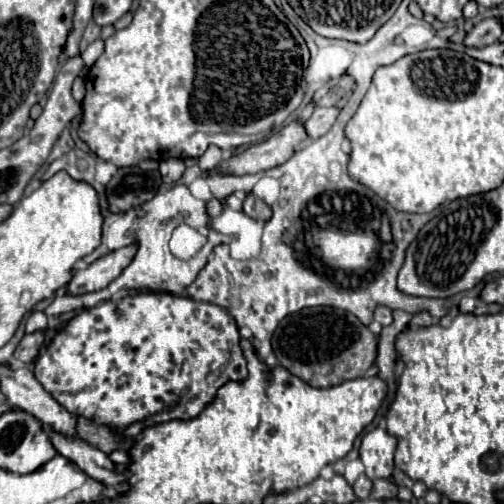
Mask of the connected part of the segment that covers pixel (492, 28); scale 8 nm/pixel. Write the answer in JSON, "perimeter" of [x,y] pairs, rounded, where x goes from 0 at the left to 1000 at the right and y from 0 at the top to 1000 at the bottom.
{"perimeter":[[[958,38],[954,46],[946,46],[938,54],[935,65],[923,69],[923,77],[919,77],[915,89],[954,97],[954,93],[966,93],[966,89],[982,85],[994,73],[994,65],[998,65],[998,58],[990,54],[986,38]]]}

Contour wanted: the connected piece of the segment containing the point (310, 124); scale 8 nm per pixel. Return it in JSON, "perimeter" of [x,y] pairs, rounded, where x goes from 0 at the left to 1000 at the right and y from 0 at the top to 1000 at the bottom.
{"perimeter":[[[625,212],[625,224],[605,244],[613,276],[629,276],[645,268],[661,252],[673,220],[677,220],[673,212]]]}

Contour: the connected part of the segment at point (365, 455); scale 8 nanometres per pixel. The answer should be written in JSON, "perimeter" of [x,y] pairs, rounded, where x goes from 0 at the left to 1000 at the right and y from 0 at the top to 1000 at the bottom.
{"perimeter":[[[760,851],[732,855],[712,887],[712,907],[724,923],[724,942],[744,950],[772,950],[780,942],[780,903],[788,891],[788,871]]]}

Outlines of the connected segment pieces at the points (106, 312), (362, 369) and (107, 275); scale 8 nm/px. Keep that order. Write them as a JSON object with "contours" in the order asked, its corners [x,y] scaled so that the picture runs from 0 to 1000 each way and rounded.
{"contours":[[[[292,577],[292,581],[252,585],[244,593],[216,593],[216,597],[204,597],[204,605],[196,601],[196,605],[181,609],[177,617],[161,617],[157,625],[149,625],[129,645],[129,653],[121,653],[105,669],[93,696],[69,716],[65,740],[69,740],[73,756],[89,768],[89,776],[109,796],[129,804],[129,812],[141,815],[153,827],[169,827],[169,831],[181,831],[192,843],[212,843],[212,847],[224,847],[224,851],[252,851],[268,835],[284,835],[292,843],[312,843],[312,839],[327,839],[327,835],[339,835],[339,831],[383,831],[383,827],[391,827],[431,788],[435,768],[442,768],[454,756],[478,760],[478,756],[490,752],[490,744],[494,744],[490,712],[482,704],[482,692],[478,692],[474,677],[478,677],[478,665],[474,665],[470,637],[462,633],[462,625],[450,613],[442,613],[427,601],[415,601],[415,597],[387,597],[387,593],[375,593],[375,589],[363,589],[363,585],[296,581]]],[[[617,609],[581,621],[554,641],[542,665],[542,696],[554,724],[617,768],[657,768],[688,752],[720,748],[748,712],[748,681],[752,669],[728,645],[665,609]]],[[[260,486],[240,490],[228,502],[212,502],[208,510],[181,522],[173,534],[153,538],[133,565],[133,581],[169,585],[212,569],[212,562],[220,562],[220,554],[228,554],[244,538],[244,530],[252,530],[252,522],[260,522],[260,506],[268,506],[268,490]]]]}

